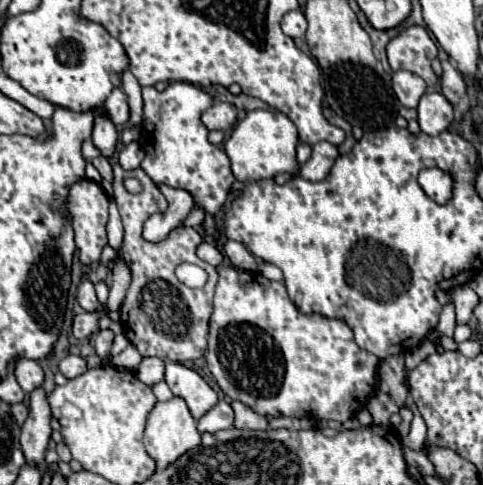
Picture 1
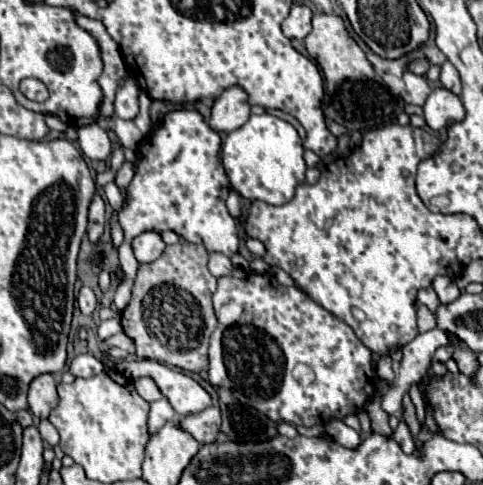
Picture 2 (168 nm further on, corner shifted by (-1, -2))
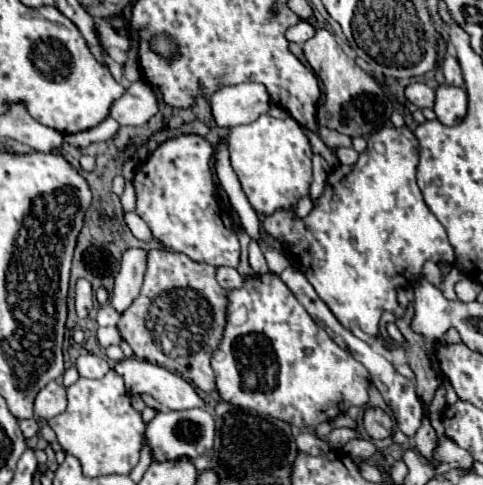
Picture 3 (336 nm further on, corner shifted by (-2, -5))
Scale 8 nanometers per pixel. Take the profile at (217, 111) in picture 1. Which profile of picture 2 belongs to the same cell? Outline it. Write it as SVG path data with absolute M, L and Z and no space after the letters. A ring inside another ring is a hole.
M234 86L222 92L222 96L214 100L208 124L216 132L232 132L240 128L248 120L248 116L250 116L250 104L246 100L246 92Z

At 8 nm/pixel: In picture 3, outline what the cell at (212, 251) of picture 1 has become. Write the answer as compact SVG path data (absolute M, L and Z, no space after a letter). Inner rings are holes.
M219 267L217 281L223 289L239 289L245 283L245 279L237 273L237 269L231 269L231 267Z

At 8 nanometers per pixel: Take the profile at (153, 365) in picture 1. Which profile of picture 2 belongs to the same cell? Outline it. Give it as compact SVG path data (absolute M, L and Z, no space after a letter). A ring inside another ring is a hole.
M142 376L138 380L134 380L134 386L136 386L136 392L148 400L148 402L154 402L154 400L160 400L162 398L162 392L160 388L156 386L156 382L150 378L150 376Z

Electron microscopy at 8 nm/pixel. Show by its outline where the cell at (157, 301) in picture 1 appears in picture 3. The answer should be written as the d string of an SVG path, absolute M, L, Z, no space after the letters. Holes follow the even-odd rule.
M167 249L147 251L147 269L141 295L121 315L117 329L135 351L135 357L167 367L191 381L205 393L215 391L215 373L211 369L211 351L223 339L227 315L227 291L215 279L215 267L195 263L187 255Z

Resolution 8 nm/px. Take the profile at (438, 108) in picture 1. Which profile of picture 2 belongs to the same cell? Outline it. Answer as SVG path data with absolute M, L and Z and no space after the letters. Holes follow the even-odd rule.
M436 88L424 104L424 118L432 130L442 130L464 118L464 106L450 90Z

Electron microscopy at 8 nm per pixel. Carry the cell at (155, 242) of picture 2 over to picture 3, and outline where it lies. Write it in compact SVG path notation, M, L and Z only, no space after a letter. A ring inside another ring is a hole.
M131 249L127 255L123 255L121 271L115 277L113 293L111 293L111 307L117 313L123 313L139 295L143 285L143 255L147 255L143 249Z

